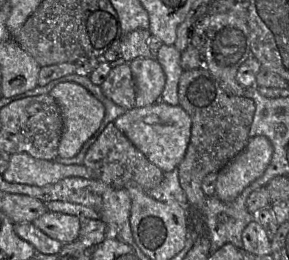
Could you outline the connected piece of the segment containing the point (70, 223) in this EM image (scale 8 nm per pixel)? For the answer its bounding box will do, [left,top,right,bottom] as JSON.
[32,211,82,244]

